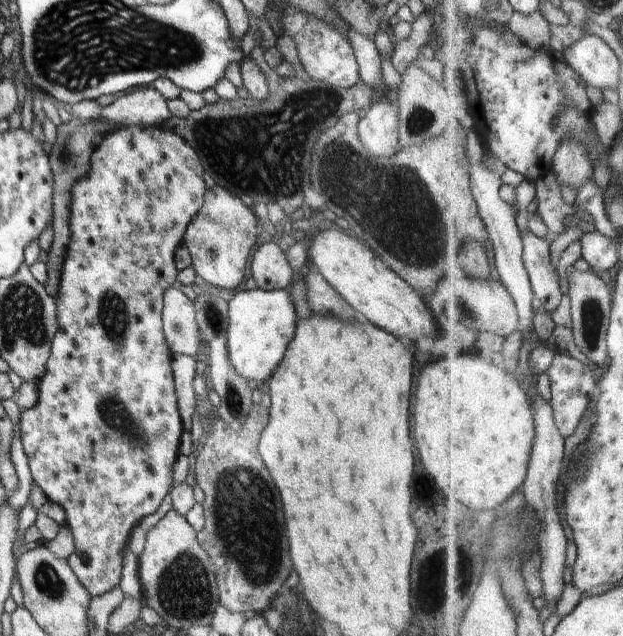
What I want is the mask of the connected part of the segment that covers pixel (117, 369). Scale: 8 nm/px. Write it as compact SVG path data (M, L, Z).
M128 126L106 133L104 139L96 143L90 157L88 175L76 181L70 193L72 195L68 219L70 243L66 249L61 272L59 294L55 299L57 330L51 341L50 357L45 365L45 374L36 383L38 401L34 407L21 410L18 429L20 429L20 441L28 460L33 482L42 489L48 500L64 509L66 527L72 531L75 547L74 553L67 557L68 565L90 595L102 595L120 583L124 550L132 528L146 515L156 513L162 499L172 489L172 467L179 455L183 427L180 413L178 413L171 366L172 353L166 343L161 313L163 295L177 280L178 271L174 261L176 249L183 245L186 227L192 223L192 219L198 215L198 211L204 205L204 195L207 190L204 174L198 152L175 132L160 126Z

